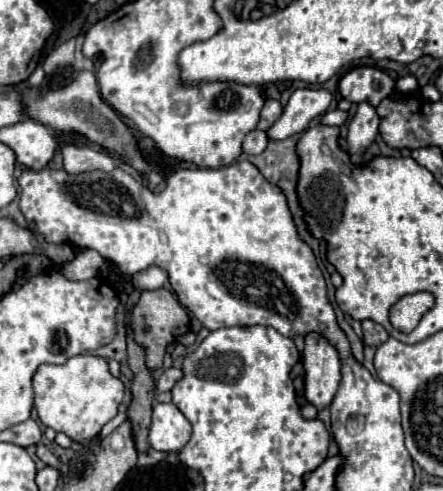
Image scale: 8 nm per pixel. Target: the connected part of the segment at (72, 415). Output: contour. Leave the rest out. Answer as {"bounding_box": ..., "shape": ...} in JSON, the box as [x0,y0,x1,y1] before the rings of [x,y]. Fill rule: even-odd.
{"bounding_box":[34,354,124,442],"shape":[[[94,354],[72,356],[62,366],[44,364],[34,374],[34,408],[44,426],[64,432],[74,442],[92,440],[110,422],[124,398],[124,384],[108,370],[108,360]]]}

